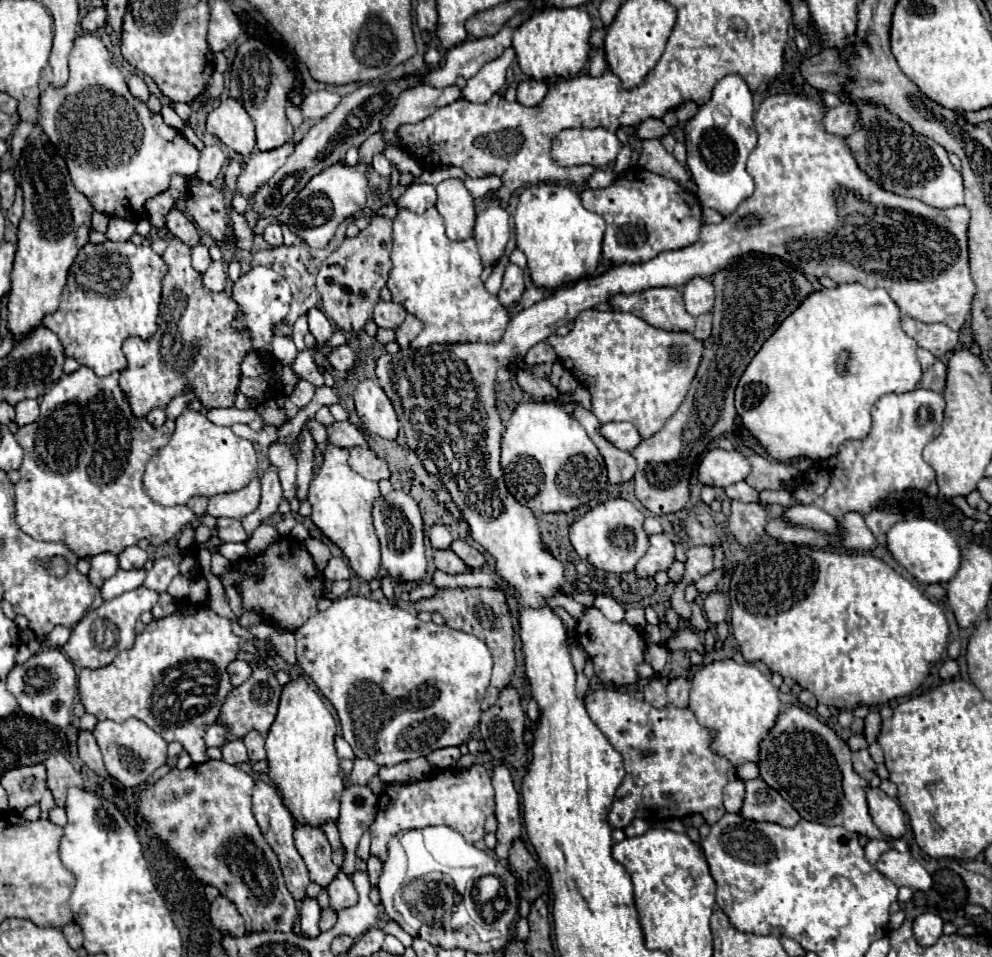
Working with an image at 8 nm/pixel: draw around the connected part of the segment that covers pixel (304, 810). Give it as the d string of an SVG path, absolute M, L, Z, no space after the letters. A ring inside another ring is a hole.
M294 676L284 688L280 696L280 708L278 716L266 736L266 754L268 754L268 766L270 776L274 784L284 794L284 804L292 812L292 818L300 816L300 820L308 820L308 824L324 824L326 820L336 820L340 810L340 794L344 790L342 778L340 778L340 758L336 754L334 746L336 736L336 722L330 714L330 710L324 706L320 696L310 688L304 676Z

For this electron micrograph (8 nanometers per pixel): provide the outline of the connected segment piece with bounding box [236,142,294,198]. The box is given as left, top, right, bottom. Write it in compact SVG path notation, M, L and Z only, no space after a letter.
M288 142L276 150L268 152L254 152L242 166L242 172L236 180L236 194L244 198L252 198L254 192L266 184L274 172L284 164L284 160L290 156L294 144Z

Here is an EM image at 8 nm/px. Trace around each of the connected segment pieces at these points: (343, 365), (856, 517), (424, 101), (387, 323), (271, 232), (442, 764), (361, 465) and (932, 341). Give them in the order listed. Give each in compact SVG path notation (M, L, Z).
M340 346L336 352L332 352L332 356L328 356L328 362L332 364L332 368L340 370L340 372L348 372L354 370L358 364L358 356L350 346Z
M846 512L840 520L840 528L844 530L842 544L850 550L872 550L876 546L876 538L864 524L864 518L856 512Z
M428 84L410 88L400 96L396 102L396 108L392 108L392 116L384 120L384 136L388 136L390 146L396 146L396 128L402 124L416 124L424 118L428 118L432 112L436 112L442 106L448 106L462 98L462 92L456 84L446 88L434 88Z
M380 302L374 310L372 320L380 326L380 328L392 328L396 330L406 318L406 310L402 304L396 302Z
M270 224L266 226L264 230L264 240L270 244L270 246L282 246L282 228L278 224Z
M440 748L440 750L434 750L430 752L428 756L428 762L432 766L438 766L438 768L454 768L458 758L460 758L460 750L458 748Z
M350 448L348 464L360 476L364 476L368 480L376 480L376 482L390 478L390 474L392 474L386 460L376 456L372 450L366 450L366 448Z
M902 316L902 330L914 338L920 348L930 350L936 358L942 358L958 346L958 332L950 330L946 324L926 324L918 318Z

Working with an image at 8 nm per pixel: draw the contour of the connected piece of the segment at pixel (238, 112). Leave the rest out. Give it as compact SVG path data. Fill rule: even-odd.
M228 98L218 108L214 108L208 114L206 128L210 134L218 136L230 150L242 154L244 158L254 152L254 124L248 112L244 112L244 108L236 100Z

